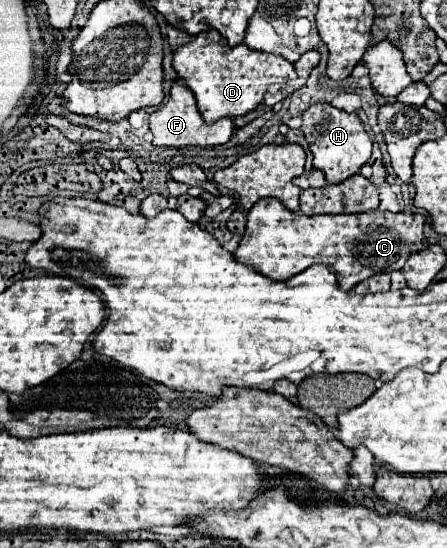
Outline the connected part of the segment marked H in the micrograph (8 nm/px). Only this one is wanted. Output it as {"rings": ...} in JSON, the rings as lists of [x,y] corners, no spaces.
{"rings":[[[314,103],[302,113],[304,125],[300,131],[308,141],[308,149],[314,155],[314,167],[326,173],[328,183],[342,183],[350,175],[358,173],[360,167],[370,159],[372,141],[356,113],[340,111],[328,103]]]}

